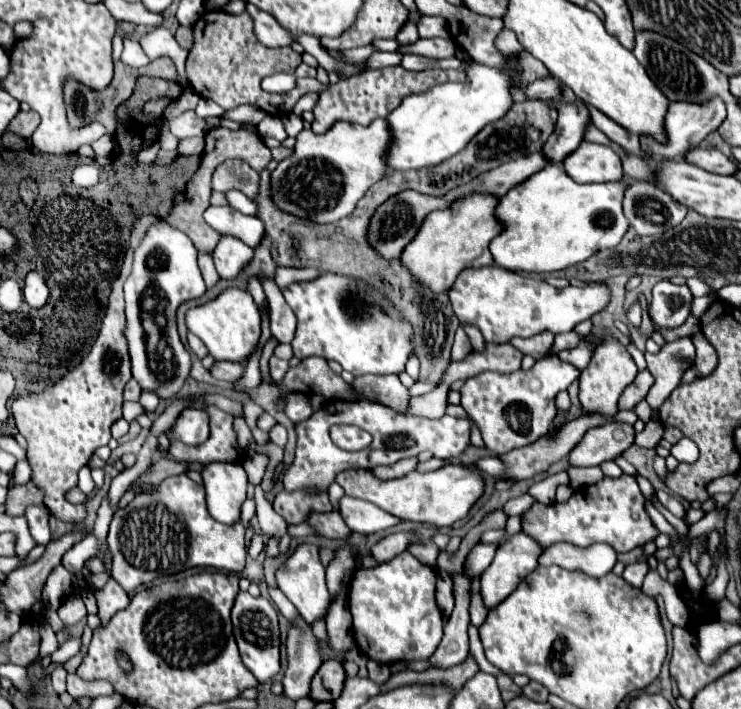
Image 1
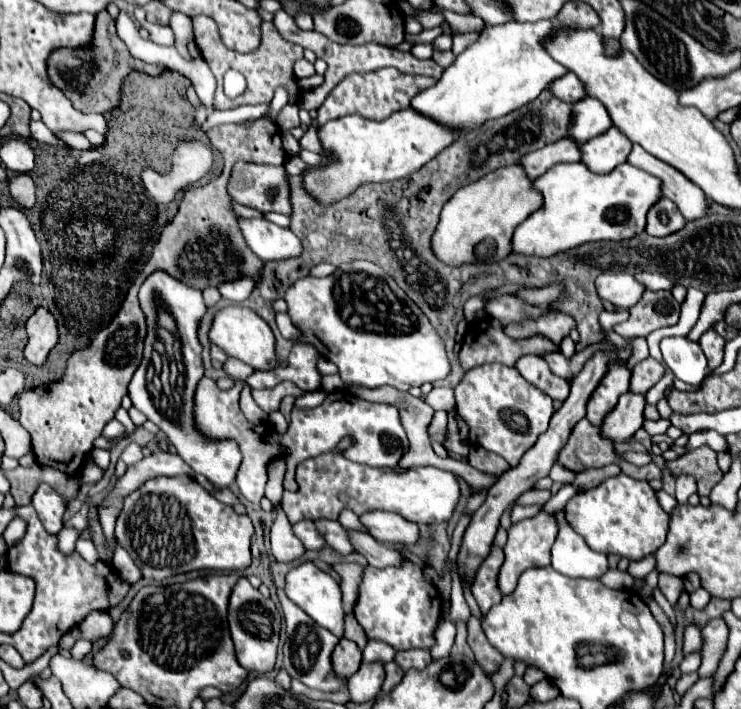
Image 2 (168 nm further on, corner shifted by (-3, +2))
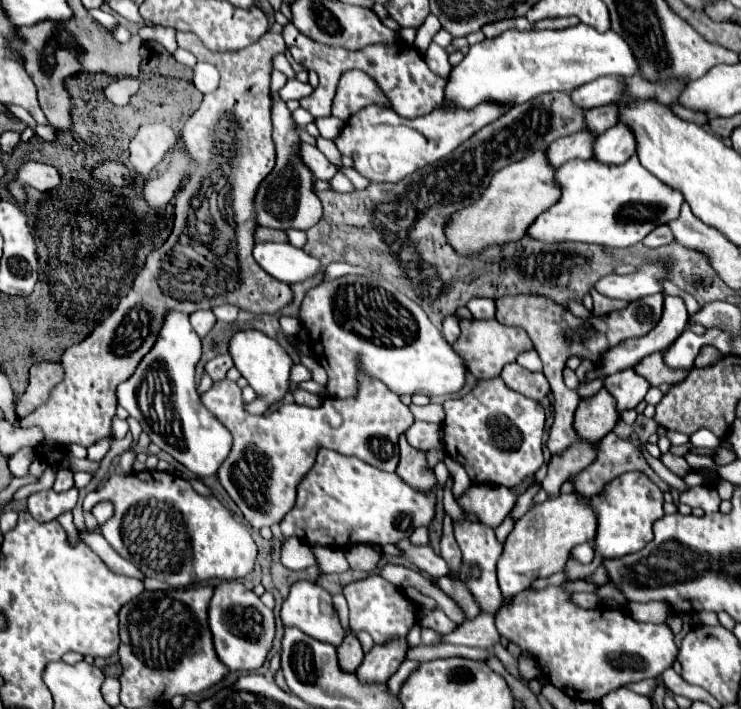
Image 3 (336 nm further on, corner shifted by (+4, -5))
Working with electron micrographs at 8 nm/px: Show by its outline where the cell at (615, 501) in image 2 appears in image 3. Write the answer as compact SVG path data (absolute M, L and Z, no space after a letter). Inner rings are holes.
M640 471L624 473L604 485L602 493L590 497L590 507L596 515L598 529L594 551L602 559L620 559L644 549L652 541L652 523L664 515L662 491Z

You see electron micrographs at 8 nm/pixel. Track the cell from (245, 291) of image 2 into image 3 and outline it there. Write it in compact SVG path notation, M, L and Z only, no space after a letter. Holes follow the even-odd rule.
M226 303L224 307L214 307L212 311L214 311L214 315L216 315L220 321L234 321L240 309L236 309L236 305L228 305L228 303Z

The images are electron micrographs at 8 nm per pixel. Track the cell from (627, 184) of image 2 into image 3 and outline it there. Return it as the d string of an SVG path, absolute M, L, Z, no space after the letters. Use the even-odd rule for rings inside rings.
M632 155L622 165L604 165L596 159L572 159L556 169L554 181L560 187L560 199L544 211L526 231L528 237L542 243L582 241L604 247L630 247L640 243L654 227L670 223L680 213L684 197L646 171Z

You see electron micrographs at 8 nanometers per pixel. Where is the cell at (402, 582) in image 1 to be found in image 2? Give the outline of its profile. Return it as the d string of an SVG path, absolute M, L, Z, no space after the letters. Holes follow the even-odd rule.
M403 562L401 568L365 566L355 600L355 618L363 626L367 638L379 638L395 650L431 648L433 630L441 614L441 598L433 584L423 578L423 570L413 562Z

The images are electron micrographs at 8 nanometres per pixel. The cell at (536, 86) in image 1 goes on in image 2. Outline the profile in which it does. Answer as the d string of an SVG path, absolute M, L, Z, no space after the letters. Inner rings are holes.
M573 72L565 74L561 80L555 80L549 86L549 90L553 92L553 96L557 96L559 100L569 102L569 104L575 104L575 102L579 102L579 100L583 100L587 96L585 84Z

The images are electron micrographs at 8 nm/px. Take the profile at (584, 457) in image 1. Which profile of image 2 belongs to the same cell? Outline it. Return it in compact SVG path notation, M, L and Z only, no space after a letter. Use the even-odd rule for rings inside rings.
M635 392L621 394L615 410L611 410L601 424L603 436L611 438L613 442L623 442L631 438L643 424L643 408L645 394Z

